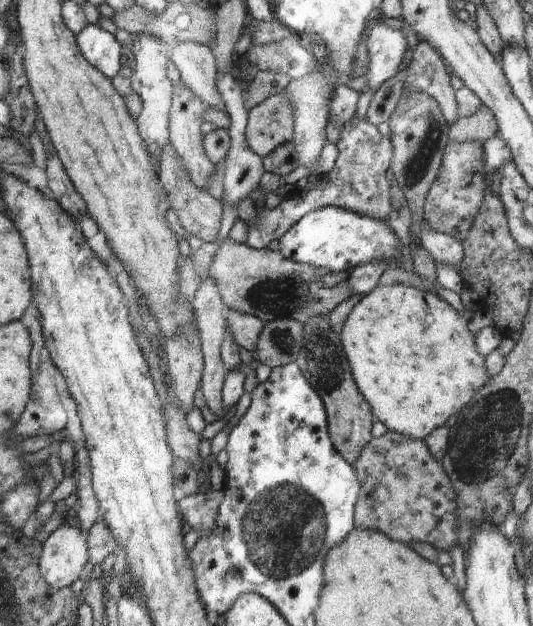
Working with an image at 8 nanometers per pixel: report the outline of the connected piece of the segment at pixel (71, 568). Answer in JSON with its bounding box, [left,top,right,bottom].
[40,524,87,586]

